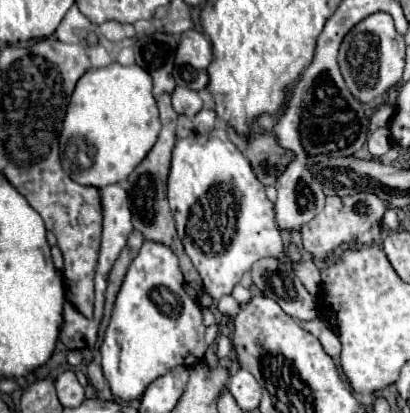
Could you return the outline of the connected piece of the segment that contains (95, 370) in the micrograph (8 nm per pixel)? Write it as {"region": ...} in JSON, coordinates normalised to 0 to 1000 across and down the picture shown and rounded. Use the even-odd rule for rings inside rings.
{"region":[[[220,874],[220,879],[215,879],[215,918],[220,918],[220,927],[234,937],[234,947],[249,947],[249,942],[254,942],[259,918],[254,918],[254,908],[249,908],[249,889],[244,889],[239,874]]]}

